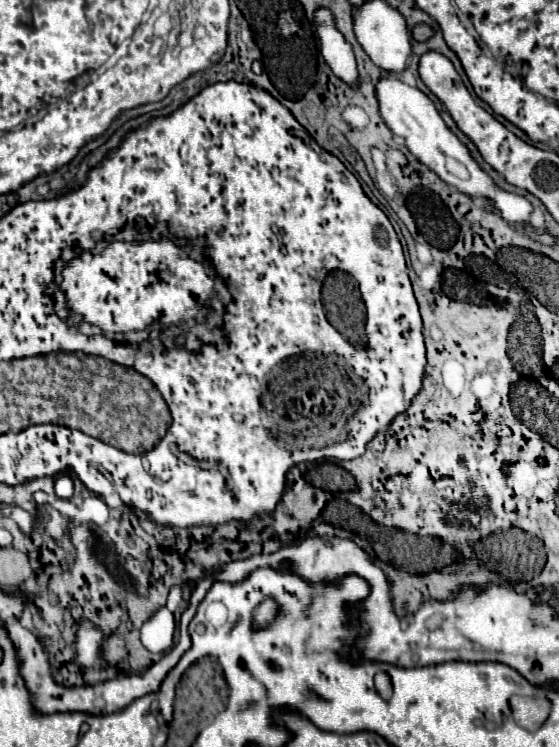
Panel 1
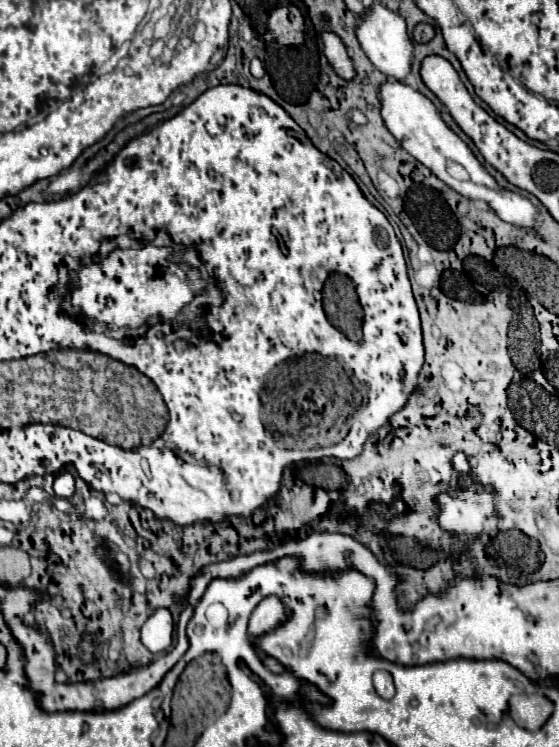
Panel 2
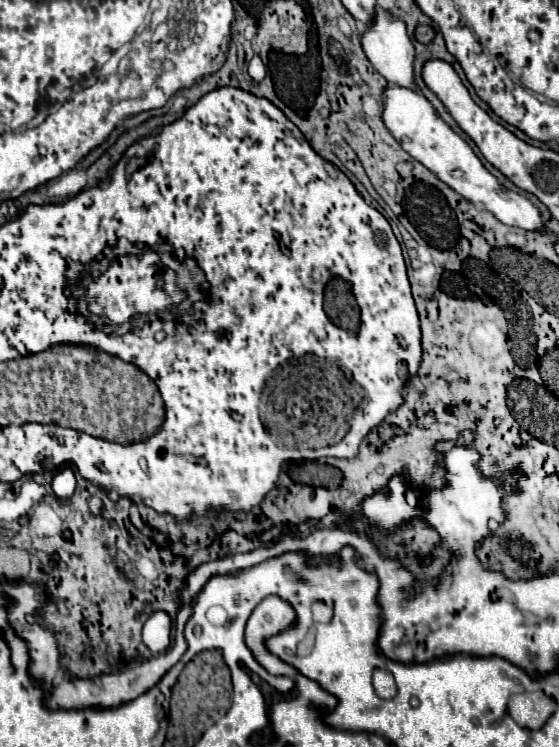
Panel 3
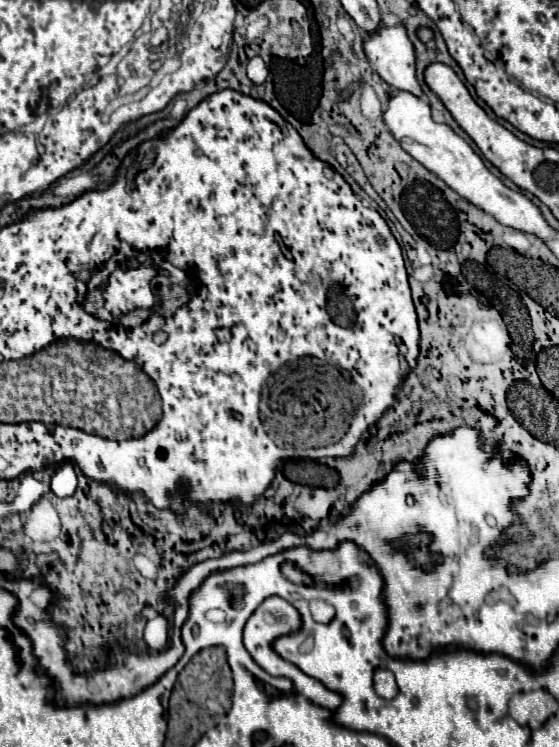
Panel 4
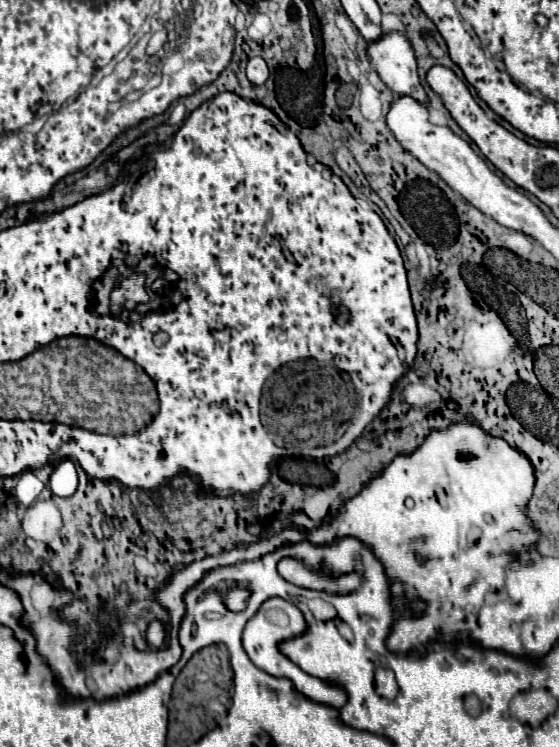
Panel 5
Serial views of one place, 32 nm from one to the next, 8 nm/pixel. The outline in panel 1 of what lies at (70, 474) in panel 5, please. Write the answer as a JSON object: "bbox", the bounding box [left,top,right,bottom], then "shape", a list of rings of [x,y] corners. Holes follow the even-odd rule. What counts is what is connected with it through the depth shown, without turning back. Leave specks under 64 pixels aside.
{"bbox":[56,476,74,500],"shape":[[[58,476],[56,478],[56,496],[68,500],[72,496],[72,492],[74,492],[74,486],[72,486],[70,476]]]}

